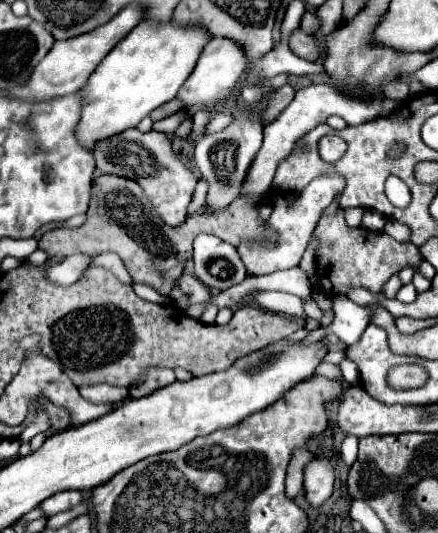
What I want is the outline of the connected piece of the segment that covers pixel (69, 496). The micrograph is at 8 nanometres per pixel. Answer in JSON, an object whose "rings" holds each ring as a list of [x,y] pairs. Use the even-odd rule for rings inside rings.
{"rings":[[[61,491],[61,493],[55,493],[49,499],[45,499],[45,503],[41,507],[43,507],[45,515],[51,517],[55,513],[75,507],[81,499],[83,499],[83,491]]]}

